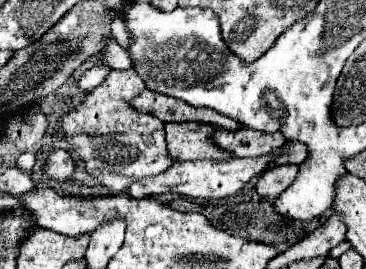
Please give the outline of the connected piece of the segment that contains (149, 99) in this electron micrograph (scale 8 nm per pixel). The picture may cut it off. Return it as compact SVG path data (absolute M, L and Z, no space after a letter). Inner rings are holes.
M143 90L135 100L131 100L139 112L147 112L157 116L161 122L203 122L211 126L219 126L229 132L237 132L243 126L229 116L223 116L211 108L195 108L179 98L171 98L153 90Z

